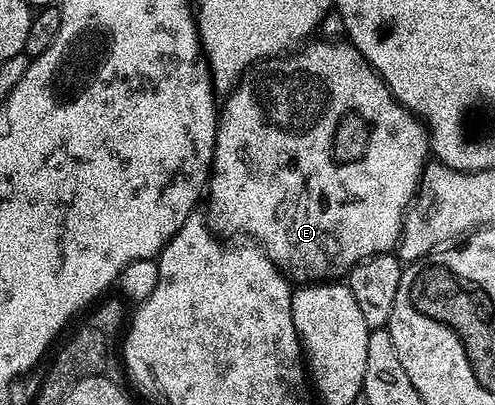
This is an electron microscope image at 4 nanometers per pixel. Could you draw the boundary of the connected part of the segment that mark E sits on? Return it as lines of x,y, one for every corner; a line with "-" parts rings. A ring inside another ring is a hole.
309,41
292,53
278,55
276,59
263,59
254,63
232,91
224,96
219,107
217,136
213,150
213,170
209,173
207,184
207,219
212,230
238,231
241,235
250,235
256,241
265,256
290,280
298,284
323,283
337,281
348,276
351,268
362,259
372,255
384,255
392,252
401,239
405,213
409,210
418,187
421,184
422,171
430,158
429,133
424,123
413,112
398,103
387,89
376,69
367,62
363,53
348,41

